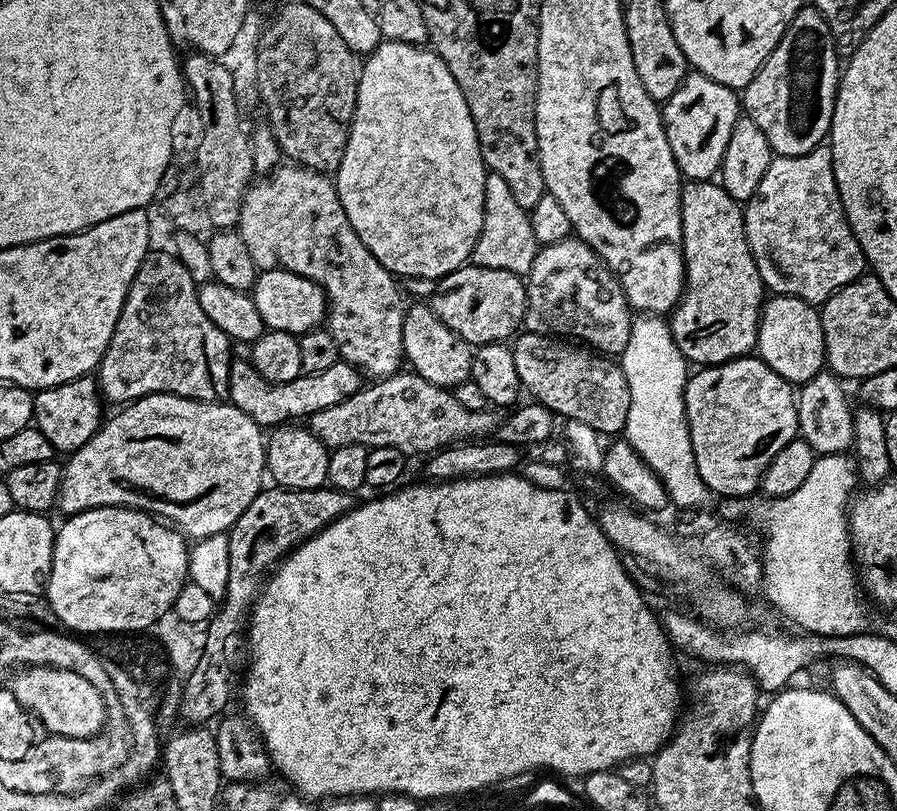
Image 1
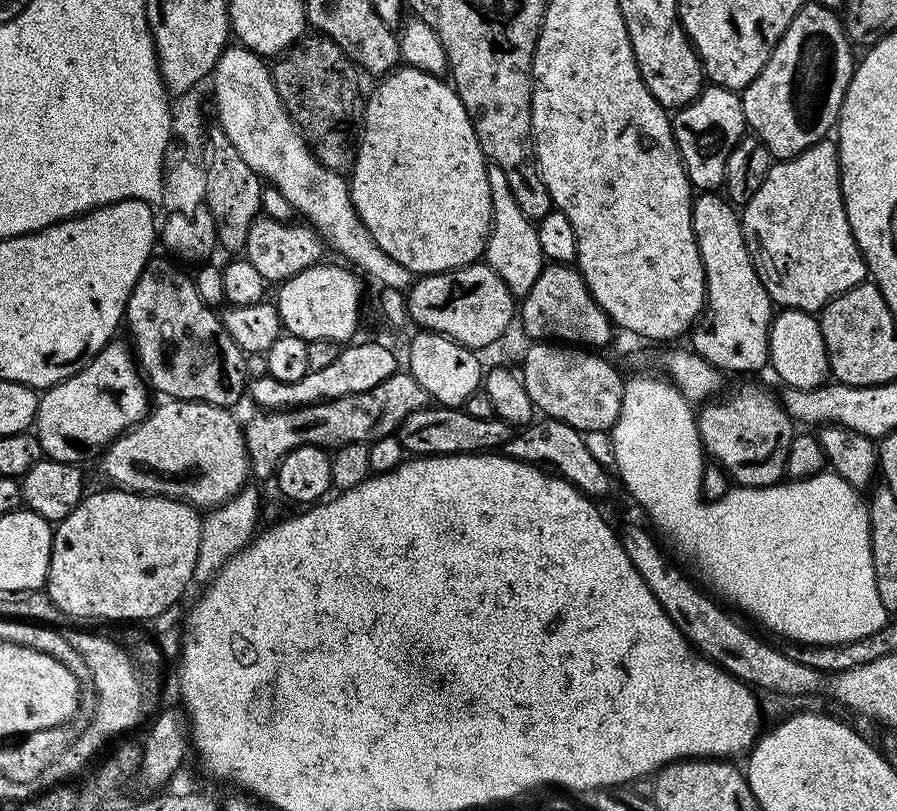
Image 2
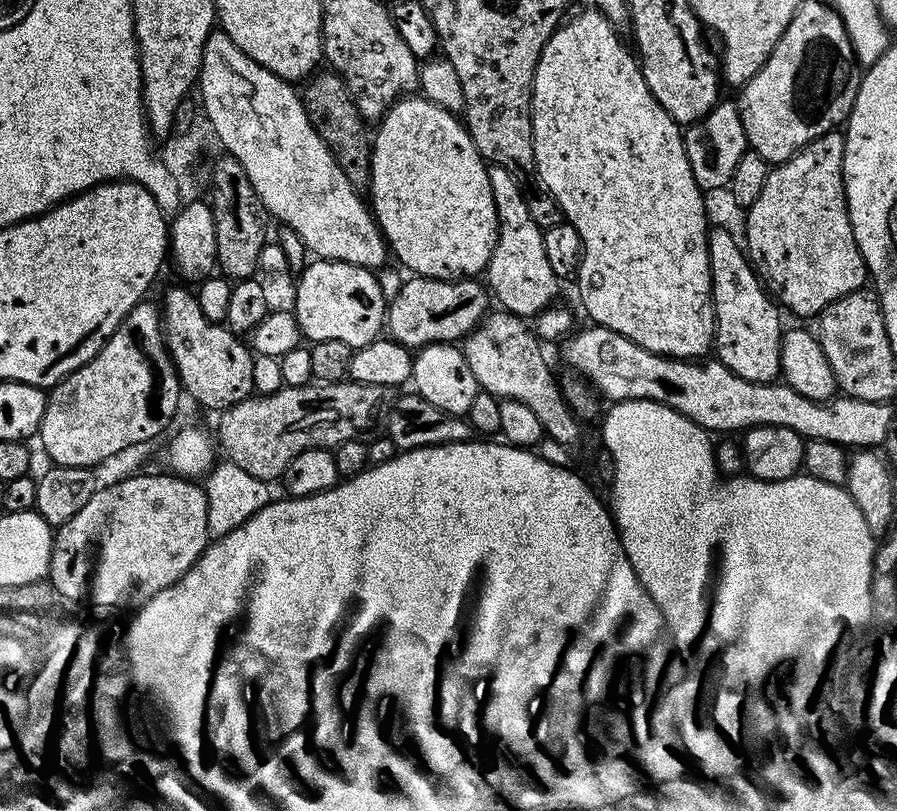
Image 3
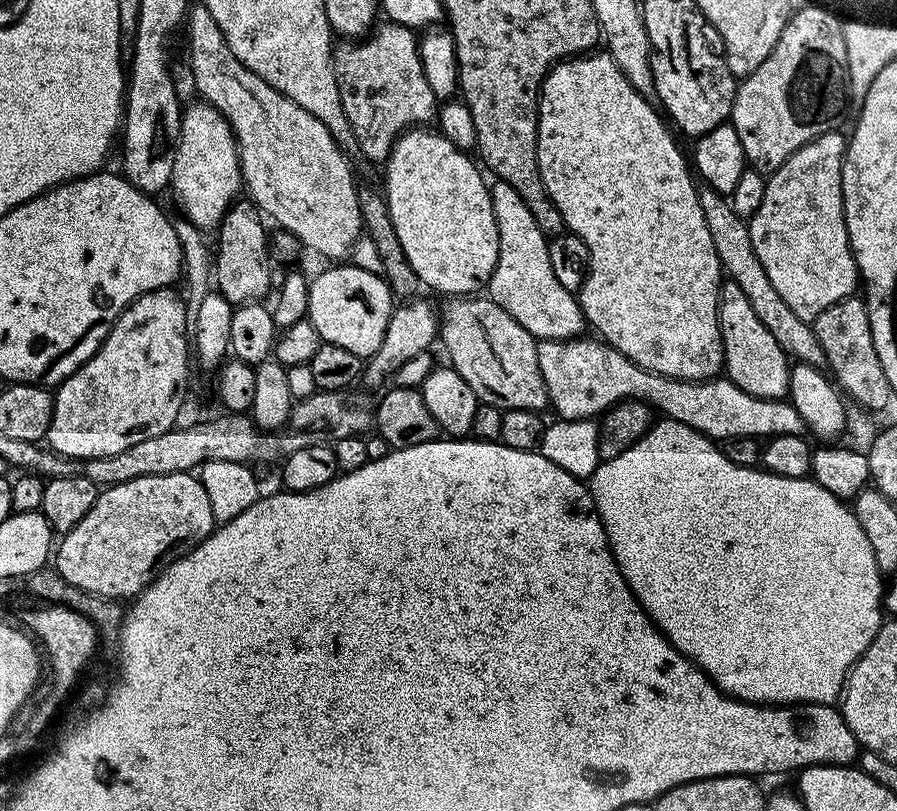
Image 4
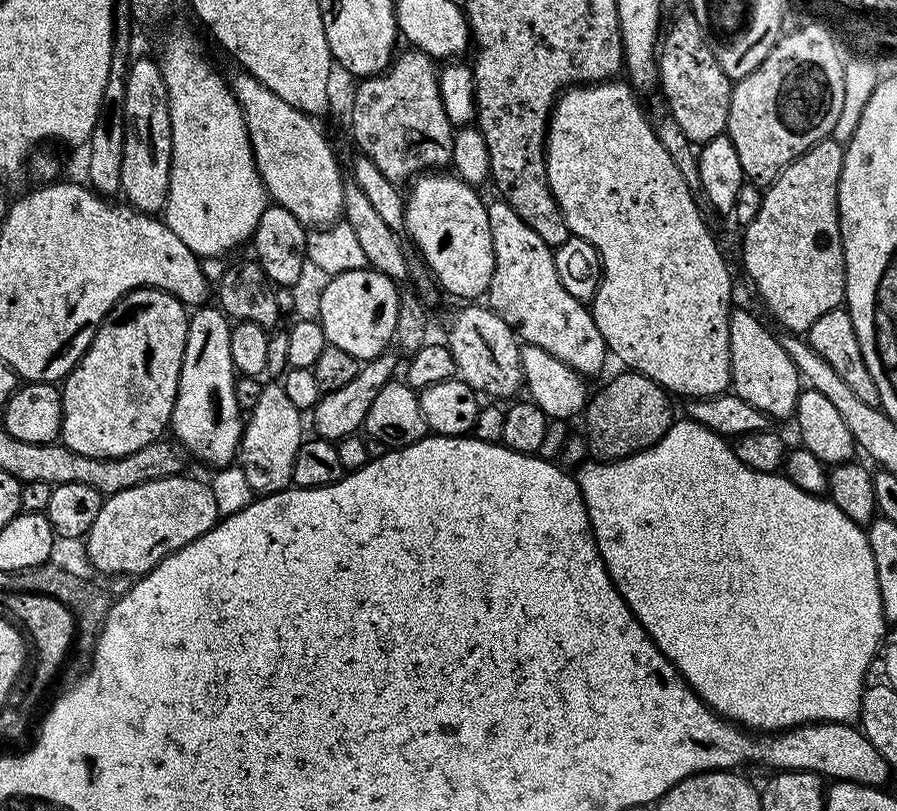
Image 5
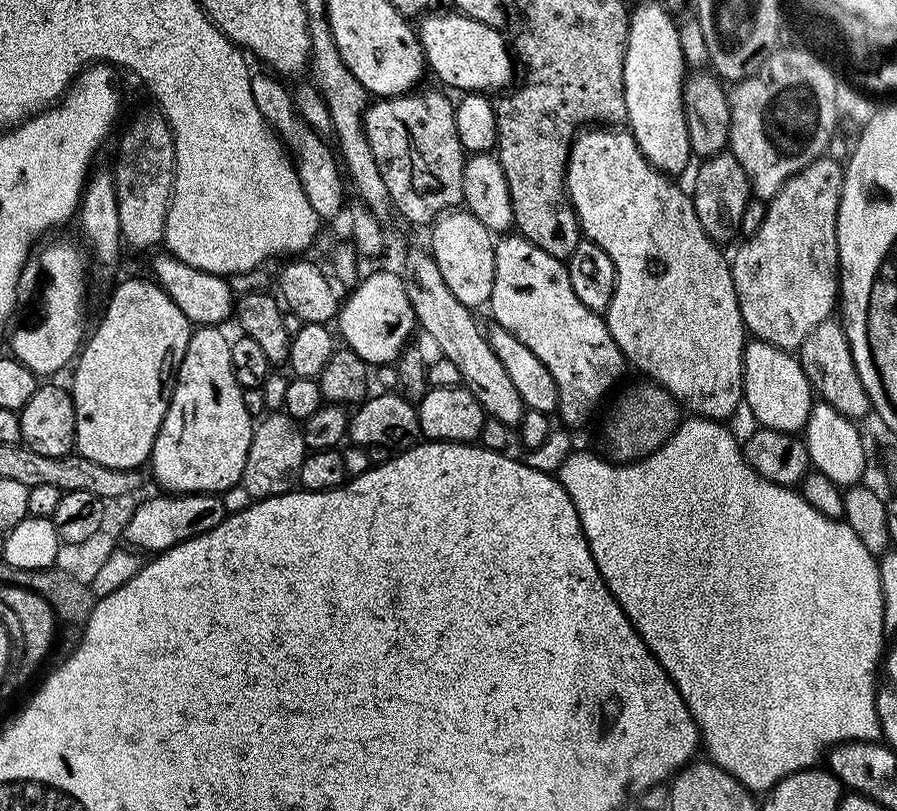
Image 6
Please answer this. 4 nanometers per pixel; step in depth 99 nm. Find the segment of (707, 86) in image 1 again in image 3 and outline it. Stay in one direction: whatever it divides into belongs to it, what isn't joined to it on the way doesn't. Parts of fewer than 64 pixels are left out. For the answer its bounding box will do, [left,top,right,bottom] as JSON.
[683,98,749,190]

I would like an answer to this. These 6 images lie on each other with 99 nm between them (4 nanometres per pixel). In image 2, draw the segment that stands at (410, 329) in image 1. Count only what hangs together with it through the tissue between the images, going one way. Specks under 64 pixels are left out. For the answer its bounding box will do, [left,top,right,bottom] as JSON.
[407,331,482,408]

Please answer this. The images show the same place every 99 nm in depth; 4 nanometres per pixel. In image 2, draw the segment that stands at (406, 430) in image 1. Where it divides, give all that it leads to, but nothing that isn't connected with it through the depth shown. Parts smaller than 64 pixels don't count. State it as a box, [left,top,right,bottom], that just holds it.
[243,370,430,477]

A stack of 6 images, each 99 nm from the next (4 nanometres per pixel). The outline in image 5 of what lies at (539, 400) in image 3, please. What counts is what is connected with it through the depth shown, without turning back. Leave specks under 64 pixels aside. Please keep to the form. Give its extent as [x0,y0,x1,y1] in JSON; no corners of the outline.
[446,304,523,400]

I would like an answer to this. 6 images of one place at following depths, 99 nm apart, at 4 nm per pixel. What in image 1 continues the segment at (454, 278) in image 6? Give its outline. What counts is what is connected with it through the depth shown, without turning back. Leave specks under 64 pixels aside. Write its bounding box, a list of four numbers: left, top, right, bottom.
[334,39,485,281]

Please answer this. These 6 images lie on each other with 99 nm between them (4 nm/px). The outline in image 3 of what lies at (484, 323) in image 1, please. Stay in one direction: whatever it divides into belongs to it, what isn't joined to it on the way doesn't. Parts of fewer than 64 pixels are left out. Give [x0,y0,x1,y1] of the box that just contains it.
[386,275,490,350]

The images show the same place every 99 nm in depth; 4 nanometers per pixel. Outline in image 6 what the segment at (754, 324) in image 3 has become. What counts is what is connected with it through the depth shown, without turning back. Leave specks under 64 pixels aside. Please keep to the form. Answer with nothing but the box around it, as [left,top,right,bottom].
[744,339,814,433]

